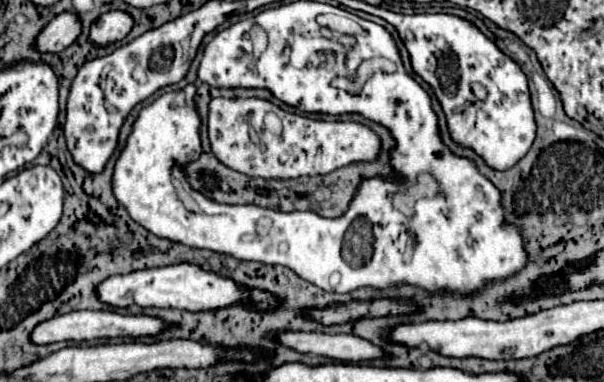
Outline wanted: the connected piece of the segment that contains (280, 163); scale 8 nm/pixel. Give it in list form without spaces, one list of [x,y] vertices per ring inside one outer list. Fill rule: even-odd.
[[[215,97],[209,101],[209,143],[211,143],[211,151],[213,155],[225,163],[227,167],[245,173],[249,177],[263,177],[263,179],[293,179],[297,175],[325,175],[329,171],[335,171],[343,165],[351,165],[351,163],[371,163],[379,157],[381,153],[381,139],[375,131],[371,131],[367,125],[363,123],[355,123],[355,121],[319,121],[319,119],[309,119],[297,113],[289,113],[279,109],[277,105],[273,105],[267,99],[259,99],[259,97],[235,97],[235,99],[225,99],[225,97]],[[265,113],[277,113],[283,121],[283,131],[281,135],[273,135],[273,133],[263,133],[263,115]],[[249,127],[255,127],[259,133],[259,143],[253,143],[249,139]]]

